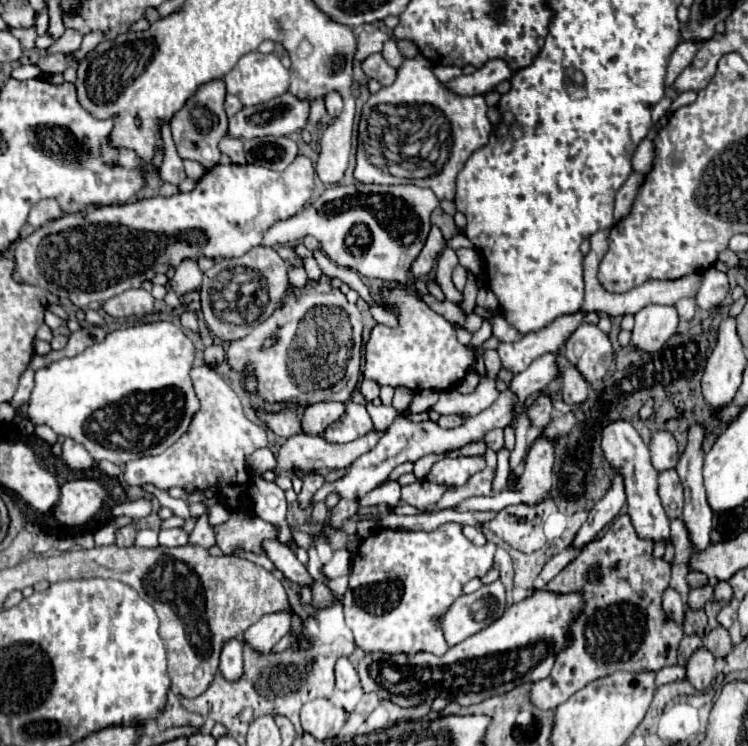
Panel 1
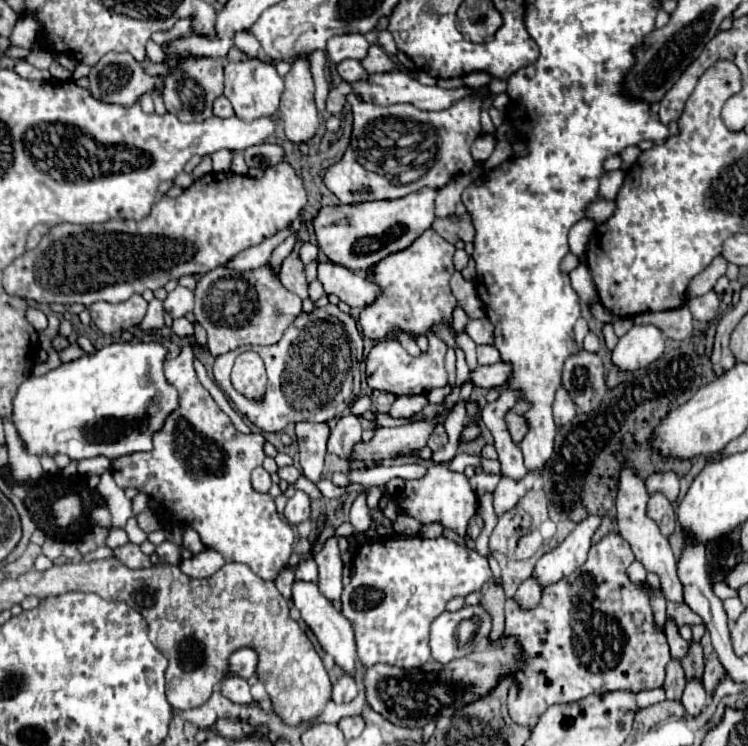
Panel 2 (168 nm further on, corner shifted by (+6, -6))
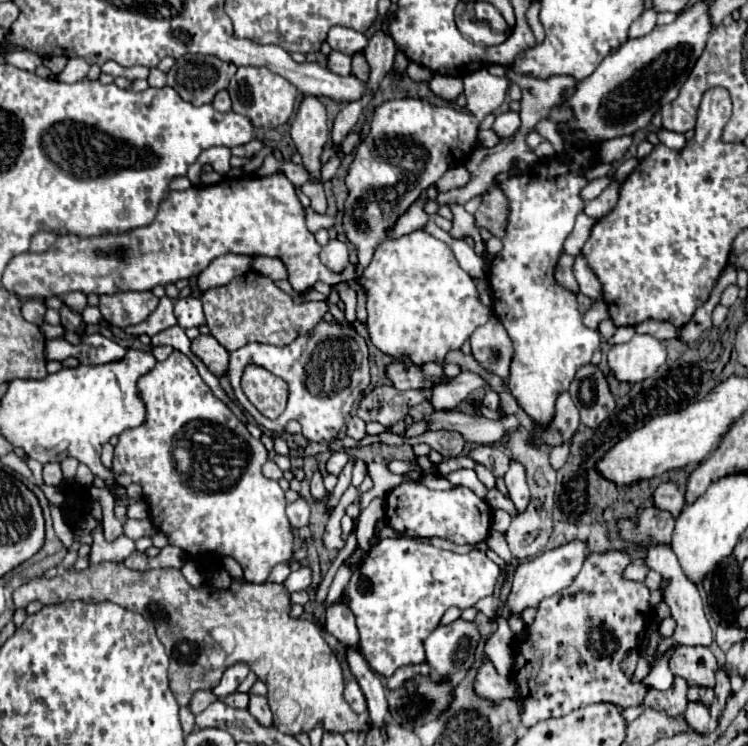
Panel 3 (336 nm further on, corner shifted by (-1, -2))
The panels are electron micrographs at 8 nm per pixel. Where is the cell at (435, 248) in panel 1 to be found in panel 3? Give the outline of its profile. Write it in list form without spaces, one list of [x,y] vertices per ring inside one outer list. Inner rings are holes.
[[[415,230],[401,238],[387,238],[377,248],[371,266],[367,266],[359,284],[365,290],[365,306],[369,314],[367,328],[373,346],[393,358],[405,356],[417,366],[427,362],[443,364],[445,354],[459,350],[471,338],[475,328],[483,326],[493,314],[493,310],[481,302],[473,278],[457,264],[451,248],[423,230]]]

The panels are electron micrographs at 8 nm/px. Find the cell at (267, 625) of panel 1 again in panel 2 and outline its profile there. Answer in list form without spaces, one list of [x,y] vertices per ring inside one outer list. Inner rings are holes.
[[[244,646],[238,648],[232,656],[230,656],[230,666],[228,666],[228,674],[236,674],[242,678],[250,678],[252,674],[256,674],[258,668],[258,654],[254,648]]]

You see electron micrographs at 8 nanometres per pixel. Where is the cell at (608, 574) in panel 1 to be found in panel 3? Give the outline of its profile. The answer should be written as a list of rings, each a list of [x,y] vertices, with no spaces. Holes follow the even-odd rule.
[[[623,552],[589,554],[575,580],[537,606],[537,618],[531,626],[527,626],[527,638],[519,642],[515,650],[517,654],[513,680],[521,688],[519,710],[525,728],[531,728],[547,718],[561,718],[577,708],[595,702],[613,702],[621,708],[639,706],[643,702],[643,694],[647,694],[649,688],[645,688],[641,682],[631,684],[631,678],[625,676],[619,668],[625,652],[637,646],[637,636],[641,634],[641,630],[645,630],[645,620],[651,614],[649,590],[645,588],[645,584],[631,582],[621,576],[627,564],[629,558]]]

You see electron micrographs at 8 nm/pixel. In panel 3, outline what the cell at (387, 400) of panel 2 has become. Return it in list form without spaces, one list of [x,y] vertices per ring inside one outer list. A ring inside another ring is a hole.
[[[379,386],[363,396],[357,406],[357,416],[365,422],[379,422],[385,428],[391,428],[409,414],[411,406],[427,398],[427,390],[401,392],[395,386]]]

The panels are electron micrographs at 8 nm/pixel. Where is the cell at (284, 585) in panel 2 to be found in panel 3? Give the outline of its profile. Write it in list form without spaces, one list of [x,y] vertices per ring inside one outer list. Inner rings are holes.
[[[285,562],[285,564],[277,564],[277,566],[271,570],[271,574],[269,574],[267,582],[283,584],[283,582],[285,582],[285,578],[289,576],[289,564],[291,564],[291,562]]]

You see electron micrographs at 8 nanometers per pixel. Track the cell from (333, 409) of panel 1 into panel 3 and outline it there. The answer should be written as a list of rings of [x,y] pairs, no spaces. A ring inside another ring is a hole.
[[[315,472],[313,478],[311,478],[311,496],[313,496],[313,500],[317,500],[317,502],[325,500],[325,496],[327,496],[325,486],[323,486],[323,478],[321,478],[319,472]]]

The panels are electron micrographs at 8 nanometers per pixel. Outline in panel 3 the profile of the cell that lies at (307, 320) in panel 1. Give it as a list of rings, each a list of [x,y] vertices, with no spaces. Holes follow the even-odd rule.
[[[323,320],[315,330],[311,330],[311,334],[299,336],[289,346],[271,346],[271,344],[251,342],[251,344],[245,344],[243,348],[231,352],[227,376],[229,376],[229,382],[233,386],[237,402],[267,432],[281,434],[289,420],[297,420],[303,426],[303,436],[307,440],[327,442],[327,440],[337,438],[337,434],[343,428],[345,418],[349,416],[355,400],[361,398],[363,390],[369,386],[367,344],[355,332],[353,326],[343,328],[337,322],[329,324]],[[249,364],[261,366],[269,372],[275,372],[281,378],[287,378],[287,382],[291,386],[291,394],[289,394],[287,408],[279,418],[275,418],[275,420],[265,418],[243,394],[241,376],[243,376],[245,366],[249,366]]]

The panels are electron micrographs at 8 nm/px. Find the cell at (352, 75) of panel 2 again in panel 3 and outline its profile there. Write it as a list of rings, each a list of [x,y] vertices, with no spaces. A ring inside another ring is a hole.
[[[331,52],[327,56],[327,68],[339,76],[349,76],[351,74],[351,56],[343,52]]]

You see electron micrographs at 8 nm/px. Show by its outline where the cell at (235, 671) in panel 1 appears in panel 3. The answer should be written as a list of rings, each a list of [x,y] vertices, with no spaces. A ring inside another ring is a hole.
[[[251,694],[249,712],[251,712],[251,716],[255,716],[255,720],[261,726],[273,726],[273,716],[271,716],[271,710],[269,710],[269,704],[267,704],[265,696],[253,696]]]

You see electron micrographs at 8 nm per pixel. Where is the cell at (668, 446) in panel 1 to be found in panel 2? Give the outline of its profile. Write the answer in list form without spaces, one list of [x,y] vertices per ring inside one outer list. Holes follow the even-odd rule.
[[[656,472],[650,474],[646,478],[646,488],[650,494],[654,494],[656,490],[668,494],[668,500],[676,500],[678,496],[678,476],[674,472]]]

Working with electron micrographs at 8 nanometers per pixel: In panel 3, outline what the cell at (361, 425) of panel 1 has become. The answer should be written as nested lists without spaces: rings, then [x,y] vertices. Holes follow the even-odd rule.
[[[351,416],[349,418],[349,422],[347,422],[347,436],[355,438],[355,440],[365,438],[365,422],[359,416]]]

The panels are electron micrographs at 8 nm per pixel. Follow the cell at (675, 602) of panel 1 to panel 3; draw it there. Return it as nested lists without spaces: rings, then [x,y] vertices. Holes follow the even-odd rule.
[[[675,648],[669,658],[669,670],[673,676],[687,680],[689,686],[715,688],[715,676],[719,672],[717,660],[709,648]]]

